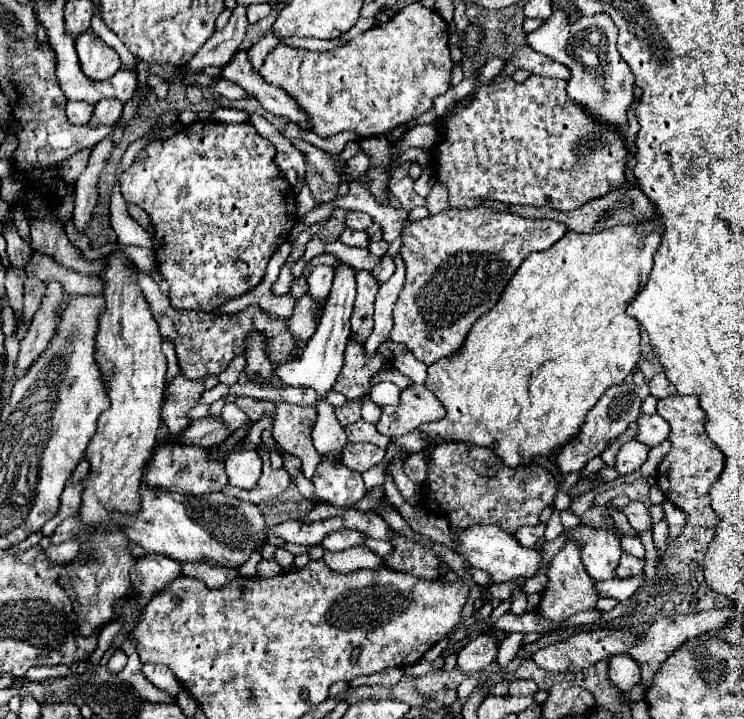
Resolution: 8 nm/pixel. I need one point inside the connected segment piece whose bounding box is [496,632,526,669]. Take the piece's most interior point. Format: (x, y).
(509, 647)

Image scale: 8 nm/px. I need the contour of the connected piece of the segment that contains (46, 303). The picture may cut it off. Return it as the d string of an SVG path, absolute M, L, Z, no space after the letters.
M50 281L46 285L46 295L42 299L42 305L36 311L28 333L20 341L20 353L16 359L16 377L26 375L26 371L32 367L32 363L46 351L50 339L54 337L56 325L58 325L56 311L58 311L60 301L64 299L64 295L66 293L58 281Z

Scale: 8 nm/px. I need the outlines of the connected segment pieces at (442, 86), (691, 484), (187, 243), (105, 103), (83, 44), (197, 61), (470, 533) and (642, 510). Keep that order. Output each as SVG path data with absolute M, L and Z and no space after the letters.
M410 3L386 23L354 37L348 45L336 51L294 49L279 43L265 58L259 74L266 83L282 87L296 99L296 103L310 115L314 133L320 137L332 137L342 131L356 131L362 137L384 135L420 117L434 105L438 95L444 95L450 89L452 59L448 51L448 23L434 9Z
M678 393L664 397L662 401L658 401L658 415L662 415L672 429L668 437L672 447L658 465L658 485L664 491L666 499L670 499L678 509L686 513L686 523L712 529L718 517L712 513L708 491L722 473L724 455L704 431L704 411L700 411L698 407L698 397Z
M214 119L210 121L196 121L188 127L184 127L182 131L178 131L176 135L164 139L164 141L156 141L146 145L134 159L134 163L130 165L130 169L126 169L120 177L120 187L122 187L122 195L126 199L126 203L136 203L138 207L142 207L150 219L152 219L152 227L154 227L154 255L156 255L156 263L158 263L158 271L160 275L168 281L170 285L170 303L176 309L196 309L196 311L216 311L220 305L224 305L226 301L244 295L246 291L254 289L264 273L266 273L266 265L270 261L270 257L274 255L276 247L282 245L288 237L292 227L298 221L296 215L296 199L294 199L294 189L288 181L284 181L282 171L276 167L274 163L274 155L276 149L274 145L256 133L256 129L250 123L234 123L234 125L226 125L226 123L218 123Z
M100 99L96 103L94 115L90 119L90 125L92 127L98 127L98 125L114 125L120 119L122 109L124 109L124 101L120 101L120 99Z
M84 31L76 37L76 51L86 77L104 81L120 69L120 57L96 33Z
M238 5L232 11L228 25L222 31L216 31L202 49L190 59L190 69L204 69L208 65L226 65L234 55L238 45L246 35L248 19L246 19L246 5Z
M476 525L466 531L456 533L458 539L458 553L462 553L472 567L486 571L496 583L502 581L514 581L514 579L530 579L540 571L542 565L542 551L540 549L528 549L522 547L514 535L502 533L496 525Z
M630 501L630 505L624 509L624 515L628 517L628 523L634 527L634 531L648 531L652 529L652 519L650 519L650 513L648 509L638 503L638 501Z

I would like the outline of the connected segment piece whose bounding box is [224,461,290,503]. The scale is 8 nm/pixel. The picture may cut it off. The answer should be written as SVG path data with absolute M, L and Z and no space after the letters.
M270 461L264 463L264 471L256 483L254 489L236 489L232 485L226 485L224 491L228 495L234 495L236 499L246 499L250 503L260 503L272 497L282 495L286 487L290 485L290 475L286 469L270 469Z

